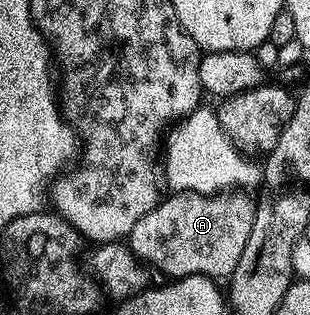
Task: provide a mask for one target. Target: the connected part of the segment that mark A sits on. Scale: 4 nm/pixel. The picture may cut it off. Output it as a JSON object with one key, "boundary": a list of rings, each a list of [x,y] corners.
{"boundary":[[[243,190],[220,192],[174,191],[164,197],[143,219],[139,220],[129,234],[127,244],[133,254],[143,262],[163,270],[169,278],[184,278],[187,275],[207,275],[214,280],[223,280],[234,272],[243,249],[247,246],[254,224],[256,201]]]}

